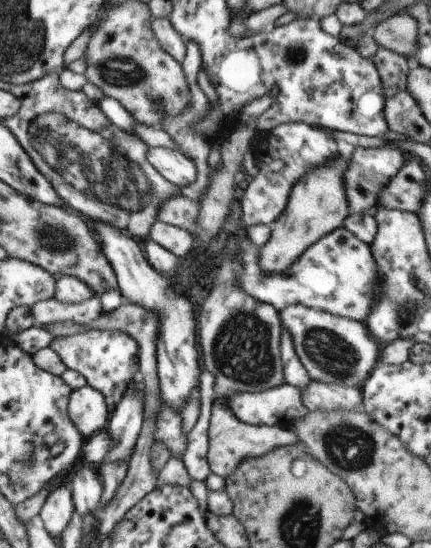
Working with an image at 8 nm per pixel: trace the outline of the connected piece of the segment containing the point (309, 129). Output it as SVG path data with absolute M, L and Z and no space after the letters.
M285 122L269 132L261 133L251 151L257 160L258 172L248 179L249 184L240 200L243 212L241 222L247 227L257 224L271 226L284 212L293 186L309 174L309 170L329 166L329 162L341 156L338 142L335 136L329 136L329 129L305 122Z

